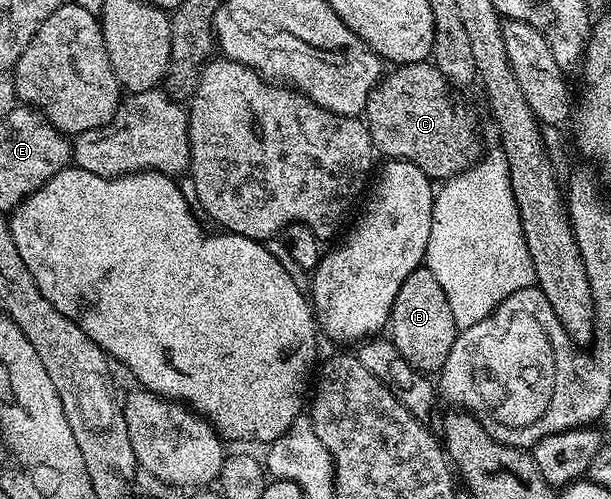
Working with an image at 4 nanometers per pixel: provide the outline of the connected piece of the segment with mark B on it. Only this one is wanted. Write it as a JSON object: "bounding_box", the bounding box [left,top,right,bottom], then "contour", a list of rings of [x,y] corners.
{"bounding_box":[387,268,458,375],"contour":[[[424,268],[411,272],[411,276],[403,280],[403,288],[399,288],[399,296],[395,296],[387,327],[388,337],[403,360],[422,375],[432,370],[433,373],[439,372],[447,356],[451,356],[458,333],[455,316],[451,316],[451,304],[447,304],[447,296],[443,288],[439,288],[439,280]]]}

